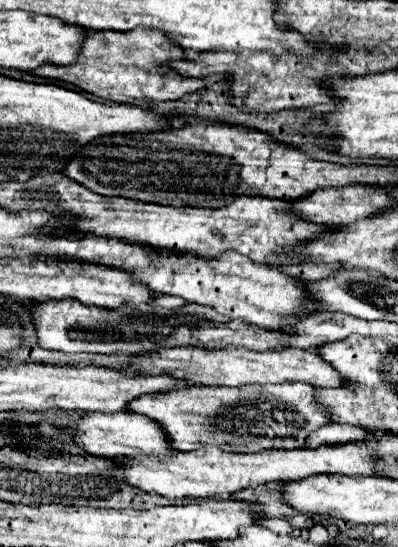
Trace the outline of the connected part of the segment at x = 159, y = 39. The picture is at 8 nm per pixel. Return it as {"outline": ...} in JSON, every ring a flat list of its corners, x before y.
{"outline":[[134,29,128,33,104,31,92,33,84,39,78,61,72,65,40,65,28,73,38,77,48,77,56,81,66,81,70,85,80,87,86,93,92,93,102,99,128,103,134,99,142,101,174,101,192,93,192,79,184,79,176,75,174,69,164,65,170,59,182,59,182,49,170,45,170,41,150,29]]}

